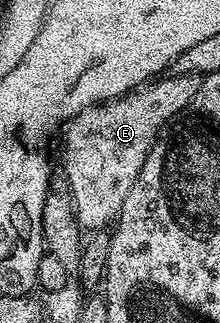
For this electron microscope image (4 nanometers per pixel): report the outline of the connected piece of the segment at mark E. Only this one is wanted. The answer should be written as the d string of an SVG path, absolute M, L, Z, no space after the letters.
M173 73L121 98L99 102L67 123L64 172L68 176L67 189L72 205L76 207L76 222L81 231L103 231L120 217L122 204L126 204L126 196L130 188L134 188L134 180L138 180L138 172L142 172L142 164L146 164L152 145L164 127L188 107L190 100L194 100L199 87L199 77Z

